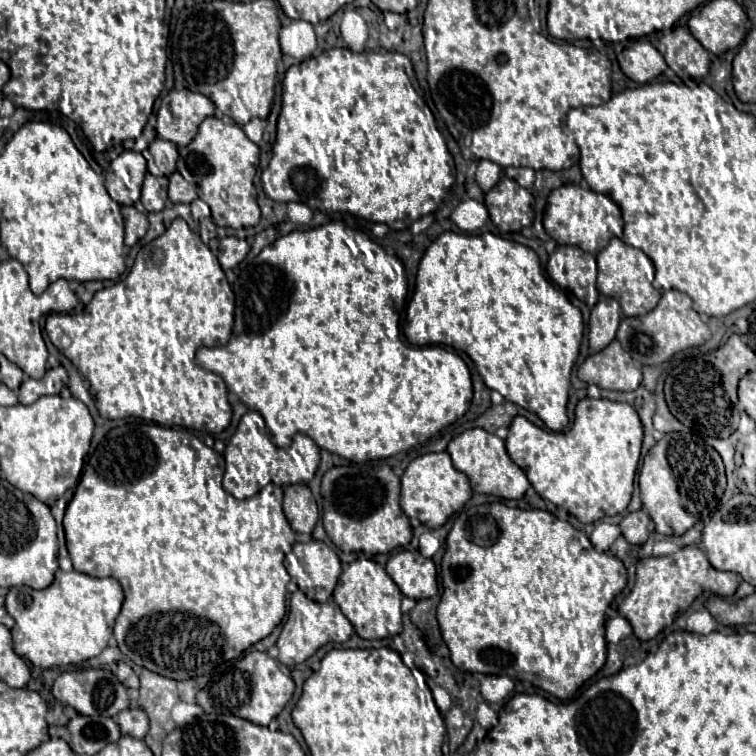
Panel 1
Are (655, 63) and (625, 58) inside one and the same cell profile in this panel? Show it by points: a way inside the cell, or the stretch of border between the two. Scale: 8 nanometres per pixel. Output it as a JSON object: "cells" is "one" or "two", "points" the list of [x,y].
{"cells":"one","points":[[644,63],[628,54]]}

